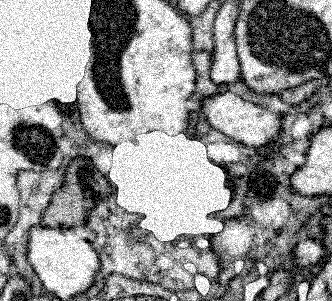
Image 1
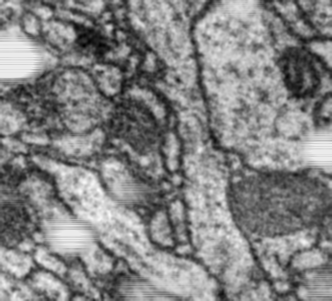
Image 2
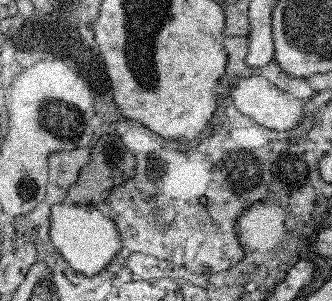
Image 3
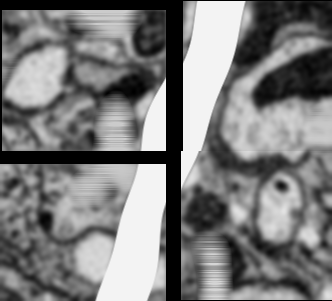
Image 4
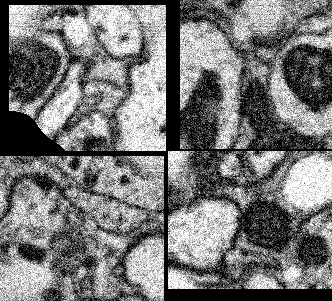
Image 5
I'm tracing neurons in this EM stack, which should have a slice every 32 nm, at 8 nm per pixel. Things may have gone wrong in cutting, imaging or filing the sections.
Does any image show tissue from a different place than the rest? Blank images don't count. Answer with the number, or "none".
2

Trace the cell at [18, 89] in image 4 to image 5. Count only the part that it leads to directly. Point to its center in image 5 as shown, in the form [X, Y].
[153, 267]

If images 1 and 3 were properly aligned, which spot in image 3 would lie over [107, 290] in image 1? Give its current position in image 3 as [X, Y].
[133, 272]

